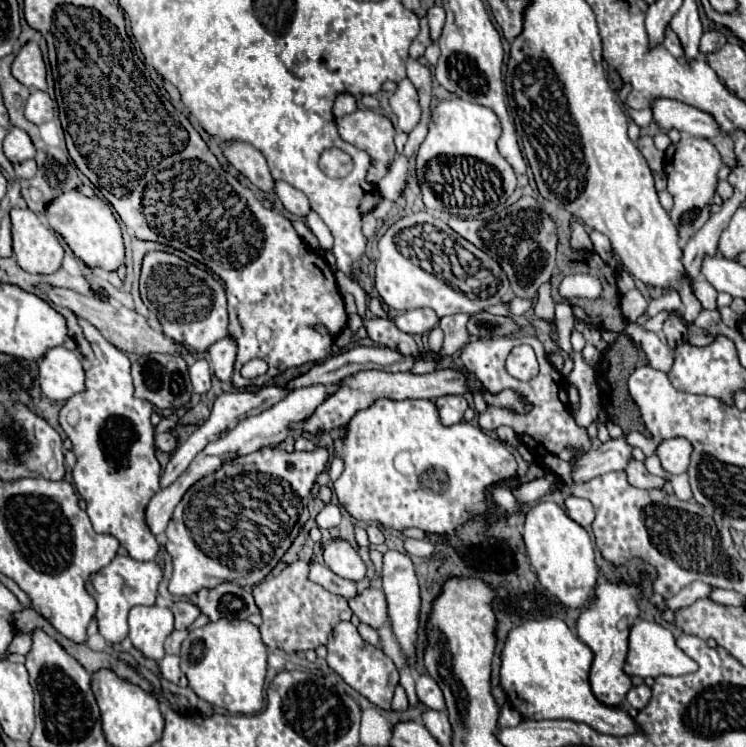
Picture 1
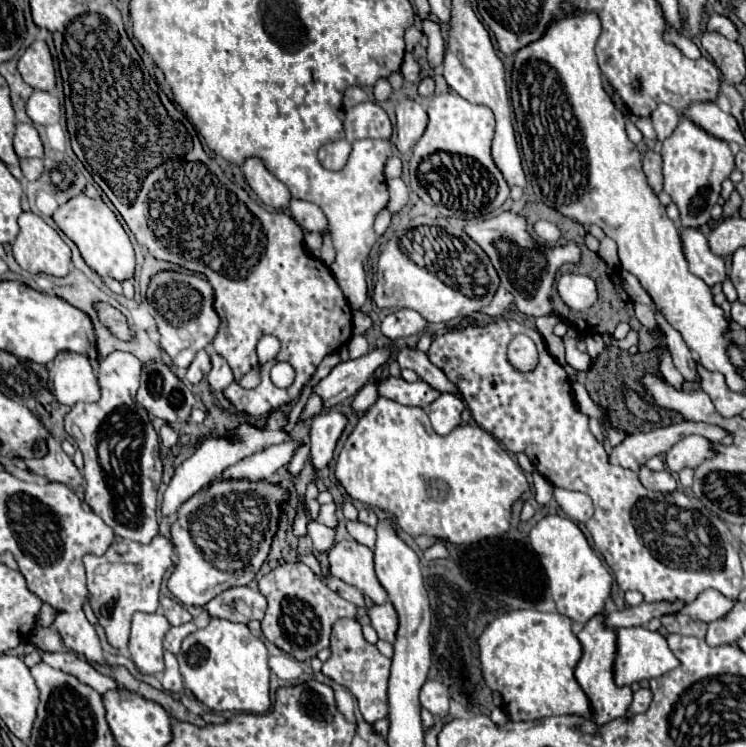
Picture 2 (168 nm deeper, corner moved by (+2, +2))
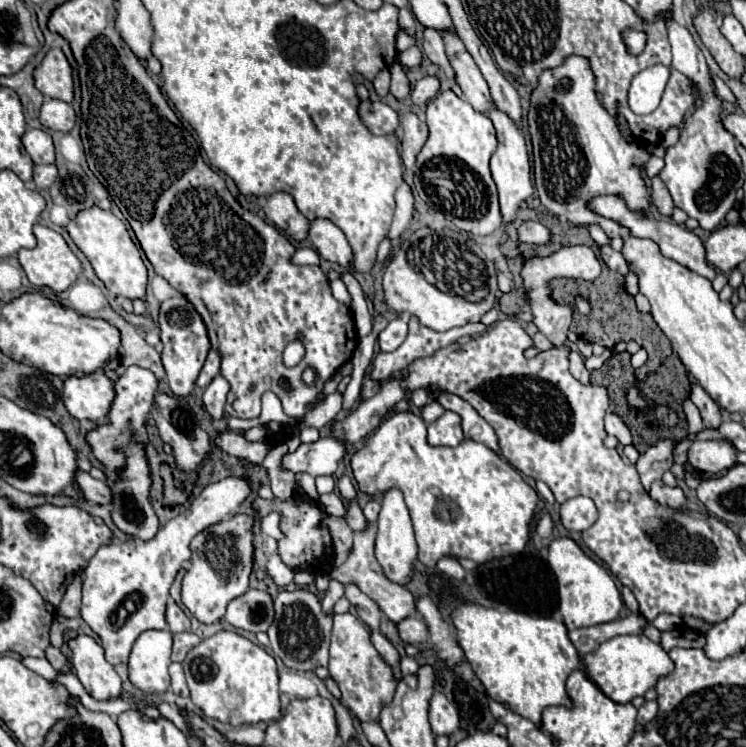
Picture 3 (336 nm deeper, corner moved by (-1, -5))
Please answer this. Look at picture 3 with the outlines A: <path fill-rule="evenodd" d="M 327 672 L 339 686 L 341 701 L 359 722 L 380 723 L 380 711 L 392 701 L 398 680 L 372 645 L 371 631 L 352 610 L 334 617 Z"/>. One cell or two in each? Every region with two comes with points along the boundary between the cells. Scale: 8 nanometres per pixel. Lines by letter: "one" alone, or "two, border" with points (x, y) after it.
A: one

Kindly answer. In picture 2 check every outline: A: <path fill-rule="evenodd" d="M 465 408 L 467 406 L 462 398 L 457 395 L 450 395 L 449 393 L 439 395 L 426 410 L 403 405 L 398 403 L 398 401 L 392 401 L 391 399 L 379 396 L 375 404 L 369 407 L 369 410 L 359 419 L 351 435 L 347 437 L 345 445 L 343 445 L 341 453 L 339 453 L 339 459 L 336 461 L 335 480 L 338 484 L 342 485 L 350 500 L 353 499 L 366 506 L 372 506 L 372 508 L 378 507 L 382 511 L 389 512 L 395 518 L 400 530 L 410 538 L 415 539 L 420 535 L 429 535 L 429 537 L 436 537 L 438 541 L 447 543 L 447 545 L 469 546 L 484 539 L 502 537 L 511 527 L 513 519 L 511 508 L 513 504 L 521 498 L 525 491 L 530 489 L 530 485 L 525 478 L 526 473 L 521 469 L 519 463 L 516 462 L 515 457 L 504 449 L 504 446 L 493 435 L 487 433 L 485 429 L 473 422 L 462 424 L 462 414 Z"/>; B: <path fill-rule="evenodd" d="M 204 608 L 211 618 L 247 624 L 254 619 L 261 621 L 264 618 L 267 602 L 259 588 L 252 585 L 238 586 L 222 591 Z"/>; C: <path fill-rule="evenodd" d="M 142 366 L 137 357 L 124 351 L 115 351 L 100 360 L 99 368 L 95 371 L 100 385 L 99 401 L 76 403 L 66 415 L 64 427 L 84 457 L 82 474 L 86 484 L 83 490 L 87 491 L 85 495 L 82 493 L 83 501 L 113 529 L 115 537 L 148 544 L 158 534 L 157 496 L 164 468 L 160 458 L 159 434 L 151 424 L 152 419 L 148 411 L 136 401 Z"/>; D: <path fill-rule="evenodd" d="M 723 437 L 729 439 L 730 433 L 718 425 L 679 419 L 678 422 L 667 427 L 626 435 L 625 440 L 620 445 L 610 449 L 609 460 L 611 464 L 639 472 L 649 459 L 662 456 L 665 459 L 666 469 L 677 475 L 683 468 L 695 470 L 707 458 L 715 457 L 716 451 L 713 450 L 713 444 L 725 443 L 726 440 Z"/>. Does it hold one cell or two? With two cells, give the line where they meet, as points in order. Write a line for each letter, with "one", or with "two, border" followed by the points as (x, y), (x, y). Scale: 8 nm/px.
A: two, border (426, 410), (430, 425), (439, 434), (446, 434), (455, 426), (461, 424)
B: one
C: one
D: two, border (712, 444), (704, 436), (694, 433), (688, 434), (680, 438), (666, 452), (664, 457)

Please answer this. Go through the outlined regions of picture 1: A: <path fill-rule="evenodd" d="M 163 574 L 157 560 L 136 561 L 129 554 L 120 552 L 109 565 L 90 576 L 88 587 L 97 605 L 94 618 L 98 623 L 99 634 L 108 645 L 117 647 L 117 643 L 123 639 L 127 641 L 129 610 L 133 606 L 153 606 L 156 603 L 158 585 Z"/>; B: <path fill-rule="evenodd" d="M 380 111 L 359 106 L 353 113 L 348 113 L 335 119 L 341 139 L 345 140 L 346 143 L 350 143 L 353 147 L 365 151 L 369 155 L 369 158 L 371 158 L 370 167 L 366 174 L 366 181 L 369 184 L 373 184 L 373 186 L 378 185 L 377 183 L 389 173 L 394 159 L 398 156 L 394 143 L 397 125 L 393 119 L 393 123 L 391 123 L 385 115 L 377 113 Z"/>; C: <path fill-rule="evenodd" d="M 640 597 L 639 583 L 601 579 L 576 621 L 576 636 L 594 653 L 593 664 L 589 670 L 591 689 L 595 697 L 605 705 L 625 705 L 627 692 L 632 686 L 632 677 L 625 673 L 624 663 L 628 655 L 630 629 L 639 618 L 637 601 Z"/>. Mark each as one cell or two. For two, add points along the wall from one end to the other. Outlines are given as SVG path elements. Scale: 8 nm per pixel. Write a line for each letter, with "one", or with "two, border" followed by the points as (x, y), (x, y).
A: one
B: one
C: one

